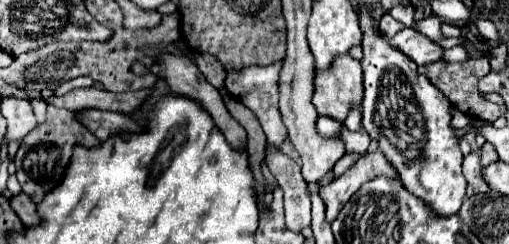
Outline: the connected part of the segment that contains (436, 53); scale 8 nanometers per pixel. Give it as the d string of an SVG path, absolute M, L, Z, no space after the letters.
M404 27L402 31L398 31L390 43L394 47L400 47L400 51L404 51L410 59L414 59L418 65L424 65L424 63L434 63L436 59L442 57L444 49L432 41L430 37L418 33L416 29L412 27Z

